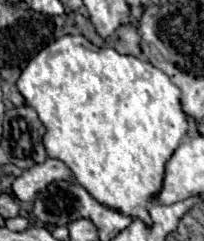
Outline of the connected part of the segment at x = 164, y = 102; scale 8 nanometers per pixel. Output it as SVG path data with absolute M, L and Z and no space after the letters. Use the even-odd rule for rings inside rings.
M66 34L44 46L44 50L40 50L22 70L16 86L46 126L42 140L46 154L50 158L60 158L72 170L76 182L98 202L150 224L146 206L162 188L166 160L188 132L178 86L174 86L170 78L150 62L118 54L114 48L98 48L88 38L74 34Z

